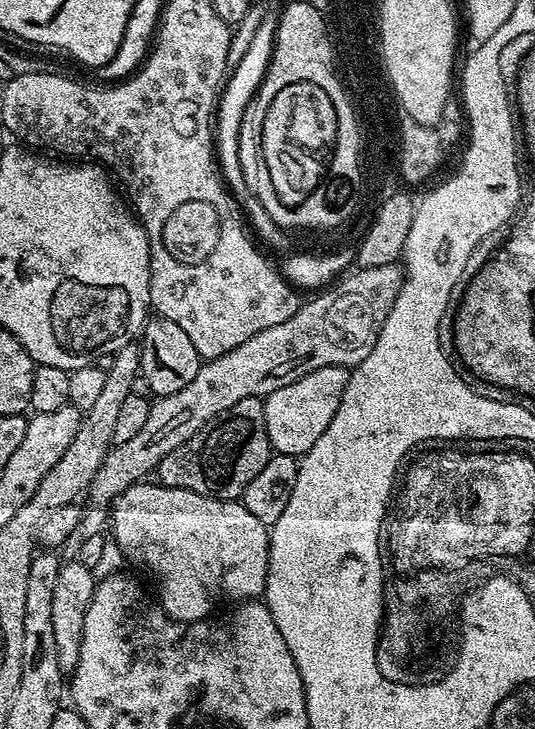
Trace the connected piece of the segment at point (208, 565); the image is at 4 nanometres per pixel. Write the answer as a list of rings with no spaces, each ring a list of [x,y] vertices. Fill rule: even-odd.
[[[159,482],[148,483],[131,484],[121,496],[116,497],[110,508],[110,511],[112,511],[112,532],[116,535],[116,544],[124,551],[125,558],[130,563],[137,564],[140,568],[145,568],[160,583],[158,603],[170,619],[179,620],[181,624],[193,624],[196,620],[209,619],[213,615],[212,607],[219,600],[252,602],[264,596],[264,588],[268,584],[268,538],[270,535],[266,525],[258,522],[258,518],[254,518],[254,514],[250,514],[250,510],[246,510],[243,503],[230,500],[215,500],[209,496],[194,494],[190,490],[182,490],[181,488],[166,488]]]

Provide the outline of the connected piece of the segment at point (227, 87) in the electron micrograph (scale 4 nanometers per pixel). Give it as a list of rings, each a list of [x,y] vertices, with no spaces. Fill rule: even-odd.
[[[277,9],[268,11],[262,18],[260,24],[257,26],[254,34],[250,38],[250,42],[239,58],[237,64],[233,65],[230,72],[230,77],[225,81],[221,94],[218,98],[218,105],[216,111],[216,150],[218,153],[218,164],[221,175],[225,180],[226,186],[232,198],[238,202],[243,201],[243,196],[247,195],[247,188],[245,186],[245,176],[241,170],[240,160],[240,132],[243,124],[244,115],[248,111],[248,107],[260,88],[261,82],[264,80],[265,71],[268,69],[268,62],[272,53],[272,46],[275,43],[276,27],[279,24],[279,11]]]

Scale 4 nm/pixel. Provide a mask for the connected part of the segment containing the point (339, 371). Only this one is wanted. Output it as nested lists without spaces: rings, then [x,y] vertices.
[[[322,366],[320,370],[310,370],[310,374],[298,378],[298,382],[290,382],[290,386],[282,386],[282,390],[274,390],[269,396],[263,397],[266,434],[279,455],[299,458],[310,450],[310,446],[314,446],[314,442],[318,442],[318,438],[322,438],[322,433],[326,426],[330,426],[338,410],[338,402],[342,402],[342,394],[346,394],[349,375],[349,369],[342,366]]]

